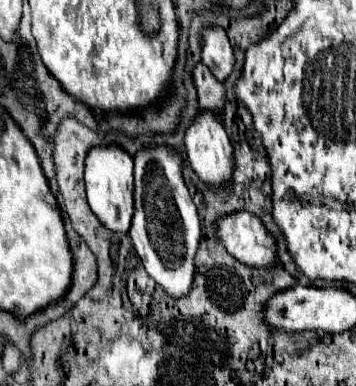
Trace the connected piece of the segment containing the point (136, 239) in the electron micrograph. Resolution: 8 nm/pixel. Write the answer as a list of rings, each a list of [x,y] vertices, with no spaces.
[[[147,147],[139,151],[135,157],[135,215],[131,221],[129,237],[133,241],[135,253],[141,257],[141,263],[145,265],[145,271],[157,281],[157,285],[163,287],[163,291],[171,297],[187,297],[189,289],[193,287],[193,277],[195,277],[195,253],[201,237],[201,225],[199,225],[199,215],[195,209],[195,203],[185,187],[183,175],[181,175],[181,165],[183,159],[169,147]]]

